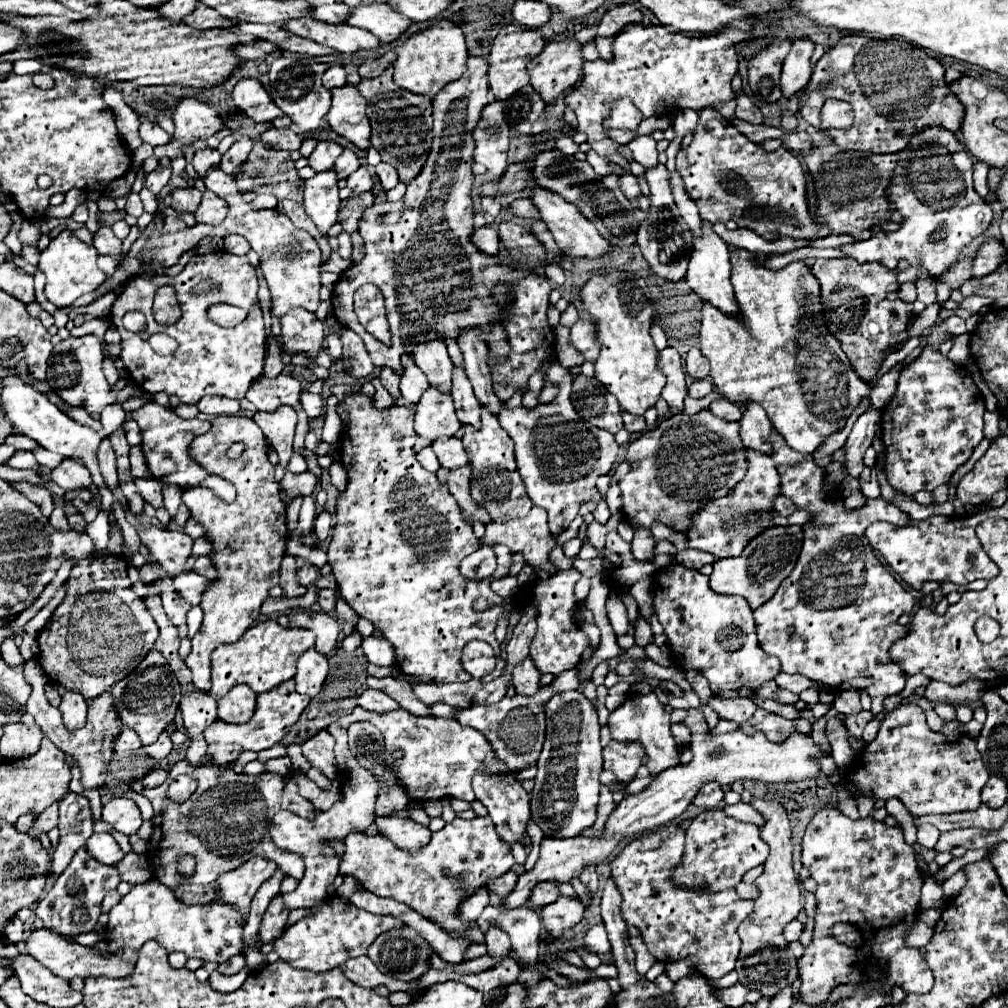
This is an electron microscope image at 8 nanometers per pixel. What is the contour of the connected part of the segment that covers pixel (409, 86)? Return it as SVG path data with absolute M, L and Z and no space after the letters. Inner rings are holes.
M445 21L445 25L433 25L429 29L413 33L395 51L397 51L397 59L393 63L395 83L407 91L421 93L427 97L435 97L435 93L443 85L459 79L467 69L465 61L469 57L463 31L459 29L459 25L449 21Z

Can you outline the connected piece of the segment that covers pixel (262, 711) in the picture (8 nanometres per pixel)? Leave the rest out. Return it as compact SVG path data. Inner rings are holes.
M289 679L287 683L273 687L271 691L265 691L261 695L257 695L257 709L255 715L251 717L251 721L245 725L231 725L231 723L223 723L223 721L215 721L213 725L209 725L203 735L205 741L209 745L207 749L207 761L215 763L215 765L225 765L229 761L235 761L239 757L239 753L243 751L261 751L261 749L269 749L275 743L279 743L283 739L283 735L289 731L289 727L299 719L301 711L307 707L307 703L311 701L311 697L307 695L299 695L295 691L295 681Z

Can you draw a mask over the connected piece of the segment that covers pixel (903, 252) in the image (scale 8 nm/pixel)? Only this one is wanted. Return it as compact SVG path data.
M929 127L917 131L913 141L923 141L923 145L917 149L907 149L907 155L913 155L913 159L899 161L895 165L895 173L903 175L895 175L891 179L891 187L887 187L887 199L891 199L903 215L899 229L875 231L867 241L837 247L845 253L845 257L857 259L859 263L875 261L889 269L895 269L899 259L909 261L909 269L899 275L899 283L915 283L919 267L925 267L935 279L949 273L957 265L961 249L981 235L993 219L989 203L973 189L971 155L965 145L957 141L953 131Z

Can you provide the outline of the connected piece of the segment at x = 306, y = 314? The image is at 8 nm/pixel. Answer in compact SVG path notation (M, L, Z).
M289 311L281 319L281 329L283 347L289 353L305 351L311 357L315 357L319 347L323 345L323 323L311 311Z

